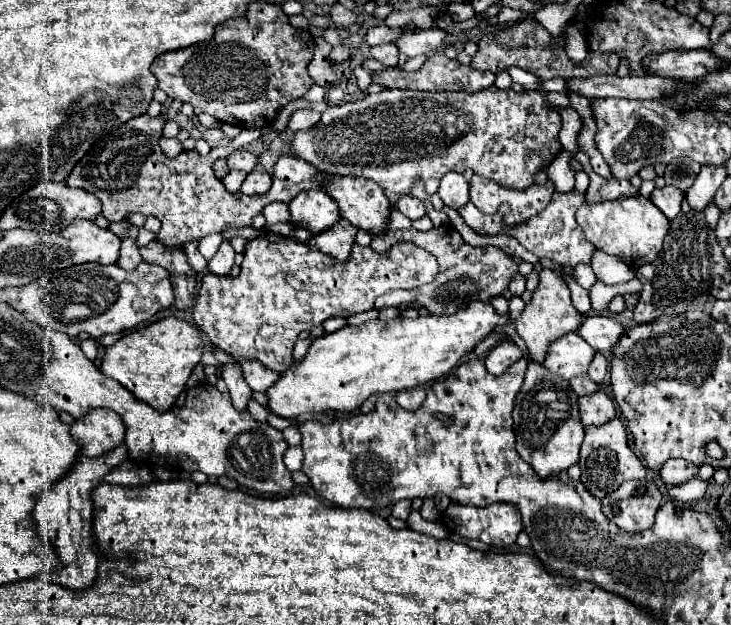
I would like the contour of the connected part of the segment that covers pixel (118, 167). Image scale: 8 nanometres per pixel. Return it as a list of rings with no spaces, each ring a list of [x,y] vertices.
[[[150,115],[134,117],[120,127],[112,129],[110,135],[100,139],[90,153],[86,153],[80,163],[72,169],[66,179],[68,187],[82,187],[94,193],[102,201],[102,215],[108,221],[122,221],[128,213],[144,213],[154,215],[162,221],[162,229],[156,239],[166,249],[184,249],[192,241],[200,241],[210,233],[220,233],[226,225],[250,225],[252,217],[256,217],[264,205],[272,201],[290,201],[294,195],[306,189],[322,189],[322,177],[318,177],[318,169],[308,165],[306,161],[290,155],[288,143],[284,143],[280,167],[274,171],[272,187],[264,195],[242,195],[228,193],[220,179],[216,179],[212,165],[220,157],[228,157],[232,151],[242,149],[261,136],[256,128],[242,129],[228,147],[214,147],[208,155],[200,155],[196,151],[182,151],[178,157],[168,159],[158,147],[158,137],[162,135],[164,121]]]

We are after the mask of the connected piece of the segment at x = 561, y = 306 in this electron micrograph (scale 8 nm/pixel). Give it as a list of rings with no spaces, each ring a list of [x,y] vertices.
[[[542,269],[538,291],[534,291],[532,301],[524,307],[520,319],[516,321],[516,331],[522,337],[522,341],[526,343],[530,359],[540,361],[540,365],[542,365],[548,345],[554,343],[558,337],[576,331],[580,327],[580,323],[582,323],[582,315],[572,305],[570,289],[566,287],[564,279],[558,273],[550,271],[550,269]]]

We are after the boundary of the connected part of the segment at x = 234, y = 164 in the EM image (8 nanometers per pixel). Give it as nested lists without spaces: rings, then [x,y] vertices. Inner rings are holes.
[[[236,151],[236,153],[232,153],[228,157],[228,167],[244,171],[244,173],[252,173],[256,163],[258,163],[258,157],[252,155],[252,153],[248,153],[248,151]]]

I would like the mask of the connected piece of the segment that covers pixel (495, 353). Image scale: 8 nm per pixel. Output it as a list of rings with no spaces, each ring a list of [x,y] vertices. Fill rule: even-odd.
[[[500,341],[494,349],[490,349],[490,353],[486,355],[486,369],[492,375],[502,375],[510,365],[514,365],[514,361],[522,359],[522,351],[518,349],[516,343],[512,341]]]

